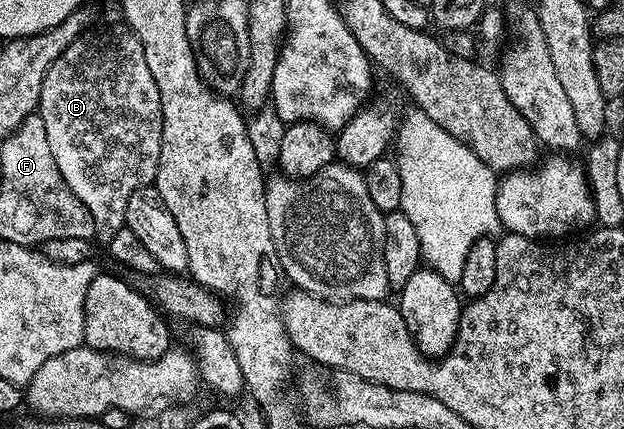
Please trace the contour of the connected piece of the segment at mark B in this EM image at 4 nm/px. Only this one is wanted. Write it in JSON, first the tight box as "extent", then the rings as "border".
{"extent":[38,23,162,247],"border":[[[118,23],[105,31],[90,30],[73,40],[47,69],[38,113],[43,119],[47,143],[59,173],[75,197],[87,207],[95,225],[96,242],[107,247],[125,226],[127,202],[131,195],[156,182],[162,149],[162,103],[138,37],[128,26]]]}

